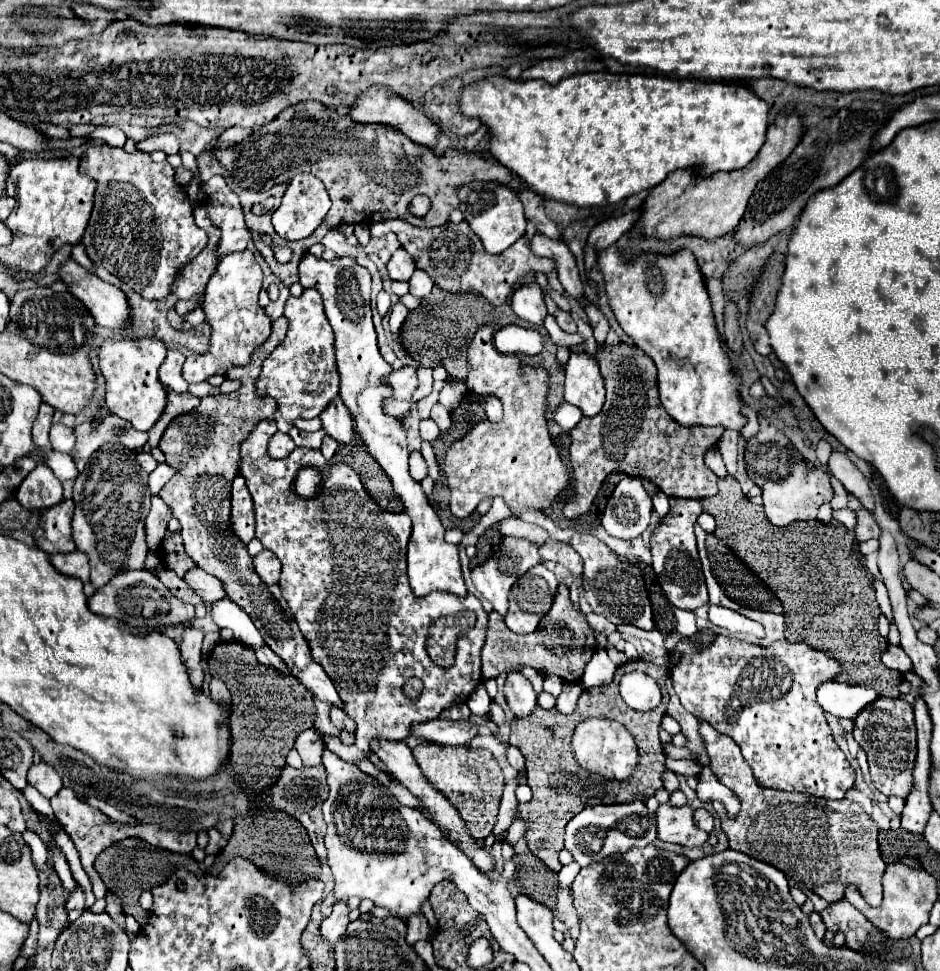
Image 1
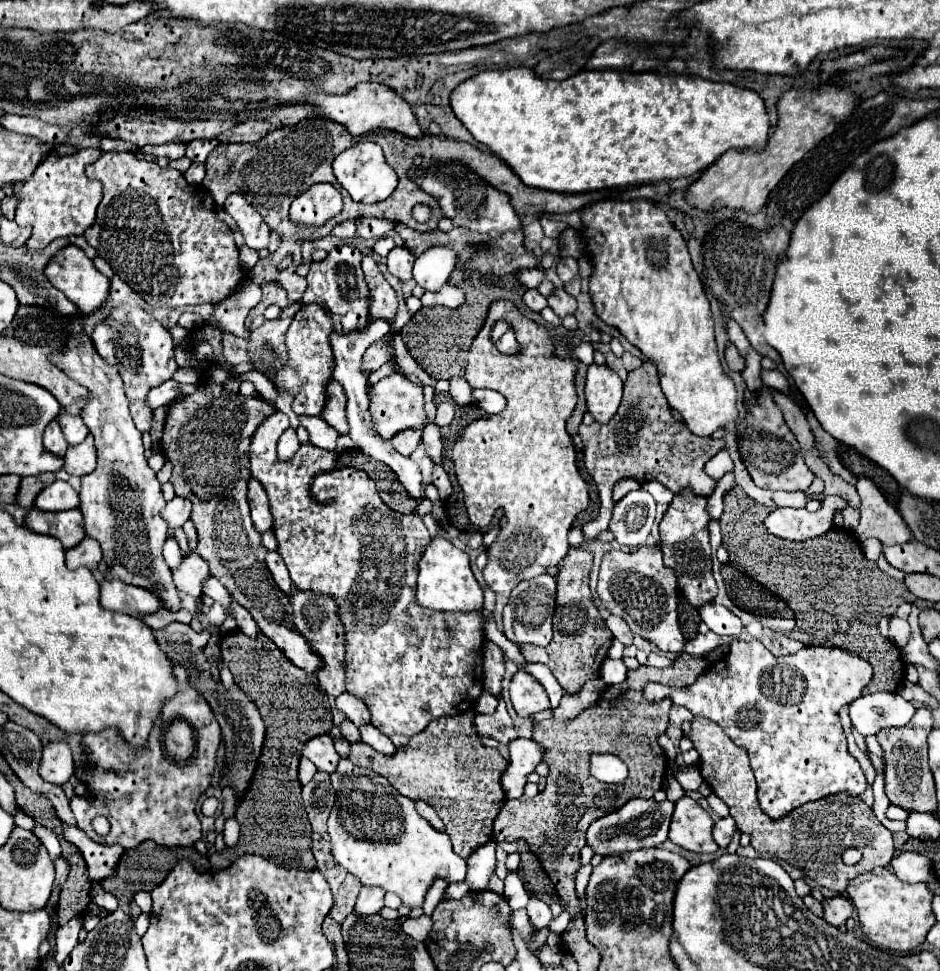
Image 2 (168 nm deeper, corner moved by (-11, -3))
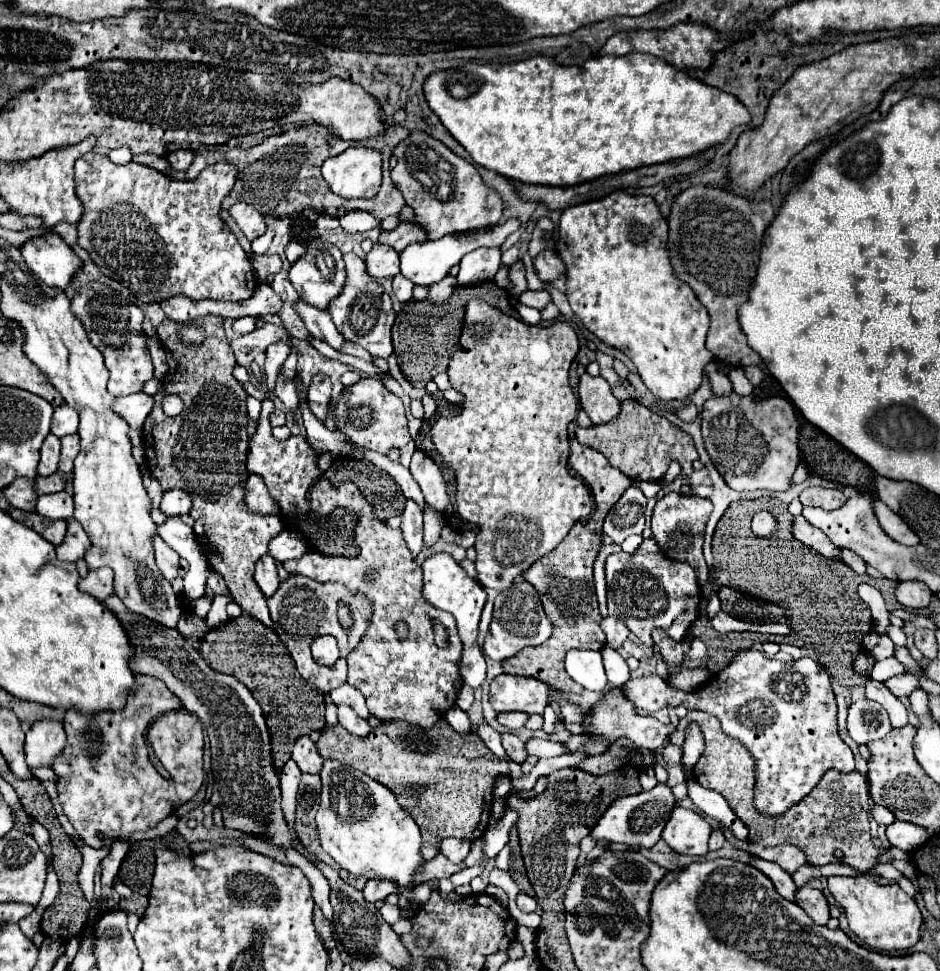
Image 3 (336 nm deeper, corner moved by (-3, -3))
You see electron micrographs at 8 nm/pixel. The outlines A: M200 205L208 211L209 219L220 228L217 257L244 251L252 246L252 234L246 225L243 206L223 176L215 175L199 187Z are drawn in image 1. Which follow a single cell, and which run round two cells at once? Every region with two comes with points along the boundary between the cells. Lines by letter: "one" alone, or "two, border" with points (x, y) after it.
A: one

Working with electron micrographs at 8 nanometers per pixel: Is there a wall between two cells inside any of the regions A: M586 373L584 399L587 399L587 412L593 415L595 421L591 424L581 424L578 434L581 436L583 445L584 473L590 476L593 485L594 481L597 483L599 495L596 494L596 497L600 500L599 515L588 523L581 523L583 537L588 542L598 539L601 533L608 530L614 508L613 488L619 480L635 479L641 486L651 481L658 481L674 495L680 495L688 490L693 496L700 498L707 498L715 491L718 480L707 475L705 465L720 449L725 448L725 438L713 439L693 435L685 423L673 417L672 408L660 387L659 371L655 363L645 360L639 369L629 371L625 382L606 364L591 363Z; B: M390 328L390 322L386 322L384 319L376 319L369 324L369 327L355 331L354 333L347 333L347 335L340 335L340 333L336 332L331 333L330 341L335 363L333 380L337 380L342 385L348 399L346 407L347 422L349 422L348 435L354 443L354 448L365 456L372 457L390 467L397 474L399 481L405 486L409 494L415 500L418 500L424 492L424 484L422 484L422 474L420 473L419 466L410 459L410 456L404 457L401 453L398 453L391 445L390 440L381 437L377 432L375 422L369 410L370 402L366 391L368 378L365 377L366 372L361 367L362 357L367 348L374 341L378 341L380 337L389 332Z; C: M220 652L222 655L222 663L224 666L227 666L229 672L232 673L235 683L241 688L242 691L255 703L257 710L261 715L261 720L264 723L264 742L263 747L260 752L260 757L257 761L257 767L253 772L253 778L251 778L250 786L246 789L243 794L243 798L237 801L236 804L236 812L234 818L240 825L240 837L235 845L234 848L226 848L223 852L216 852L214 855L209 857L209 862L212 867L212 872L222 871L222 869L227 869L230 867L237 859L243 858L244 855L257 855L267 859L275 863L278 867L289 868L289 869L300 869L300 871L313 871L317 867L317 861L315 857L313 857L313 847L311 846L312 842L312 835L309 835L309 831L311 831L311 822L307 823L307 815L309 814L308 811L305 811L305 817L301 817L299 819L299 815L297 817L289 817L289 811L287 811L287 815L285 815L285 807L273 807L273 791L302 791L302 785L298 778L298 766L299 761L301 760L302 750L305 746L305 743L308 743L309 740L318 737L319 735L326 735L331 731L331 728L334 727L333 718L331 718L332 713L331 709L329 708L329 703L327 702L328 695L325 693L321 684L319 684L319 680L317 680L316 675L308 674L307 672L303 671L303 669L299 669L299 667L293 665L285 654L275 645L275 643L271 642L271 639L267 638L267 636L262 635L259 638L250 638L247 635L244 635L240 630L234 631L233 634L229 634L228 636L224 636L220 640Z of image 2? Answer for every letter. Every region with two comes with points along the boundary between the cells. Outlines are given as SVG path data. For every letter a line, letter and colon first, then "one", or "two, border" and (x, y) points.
A: two, border (624, 382), (621, 400), (612, 417), (605, 423), (595, 421)
B: one
C: one

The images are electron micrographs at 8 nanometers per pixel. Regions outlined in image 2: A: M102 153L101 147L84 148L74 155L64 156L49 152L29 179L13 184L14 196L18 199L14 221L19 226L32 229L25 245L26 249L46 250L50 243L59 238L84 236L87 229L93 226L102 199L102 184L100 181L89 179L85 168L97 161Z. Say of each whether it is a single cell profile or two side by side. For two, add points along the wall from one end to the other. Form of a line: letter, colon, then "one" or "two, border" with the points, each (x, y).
A: one

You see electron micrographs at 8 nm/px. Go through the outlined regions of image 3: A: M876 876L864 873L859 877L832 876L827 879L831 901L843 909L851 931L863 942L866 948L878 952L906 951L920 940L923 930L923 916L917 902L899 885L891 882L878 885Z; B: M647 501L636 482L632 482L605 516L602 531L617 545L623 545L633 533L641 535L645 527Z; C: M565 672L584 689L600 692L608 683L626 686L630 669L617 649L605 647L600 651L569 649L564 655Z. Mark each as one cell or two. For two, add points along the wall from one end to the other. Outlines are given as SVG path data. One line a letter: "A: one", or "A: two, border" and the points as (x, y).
A: one
B: one
C: two, border (600, 651), (601, 662), (608, 682)

